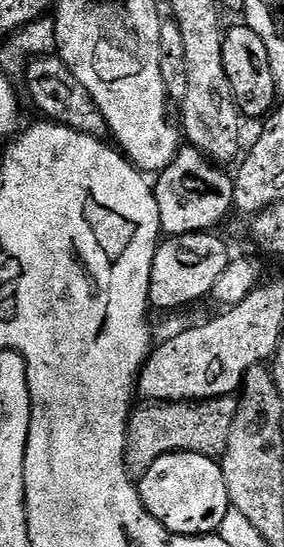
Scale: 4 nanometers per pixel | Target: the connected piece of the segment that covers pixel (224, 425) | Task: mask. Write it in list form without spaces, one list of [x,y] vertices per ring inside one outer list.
[[[216,397],[212,401],[150,401],[140,403],[128,414],[128,430],[126,431],[126,447],[124,448],[124,465],[128,468],[128,475],[139,479],[162,459],[162,455],[171,453],[193,453],[213,459],[224,456],[230,438],[230,429],[234,424],[237,398]]]

